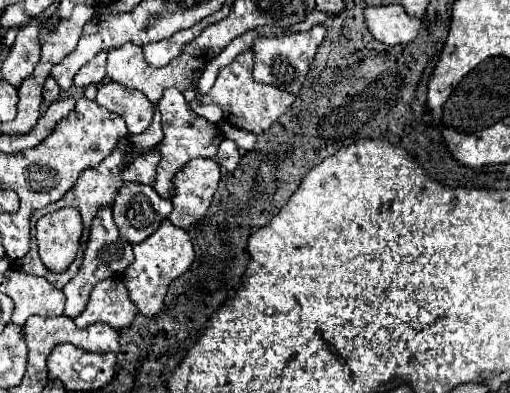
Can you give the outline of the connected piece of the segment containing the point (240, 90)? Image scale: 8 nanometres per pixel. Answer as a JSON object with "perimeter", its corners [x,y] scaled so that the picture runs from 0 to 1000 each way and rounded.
{"perimeter":[[[488,122],[476,127],[469,142],[461,142],[461,153],[449,168],[437,168],[429,178],[418,224],[394,249],[394,265],[425,265],[441,285],[441,310],[476,326],[484,336],[512,341],[527,331],[527,321],[571,275],[578,244],[539,219],[504,214],[492,193],[492,178],[496,178],[496,127]]]}

